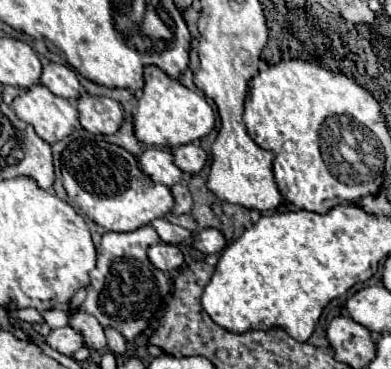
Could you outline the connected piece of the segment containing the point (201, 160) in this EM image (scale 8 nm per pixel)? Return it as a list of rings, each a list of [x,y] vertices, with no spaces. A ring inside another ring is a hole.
[[[187,143],[187,145],[179,145],[173,147],[173,157],[175,157],[175,165],[183,171],[183,173],[199,173],[207,161],[207,153],[195,145],[195,143]]]

